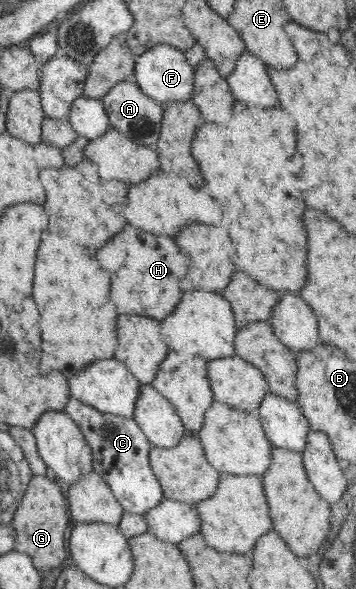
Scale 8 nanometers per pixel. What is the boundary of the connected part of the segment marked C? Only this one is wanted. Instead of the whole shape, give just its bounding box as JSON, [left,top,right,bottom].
[63,397,163,515]

